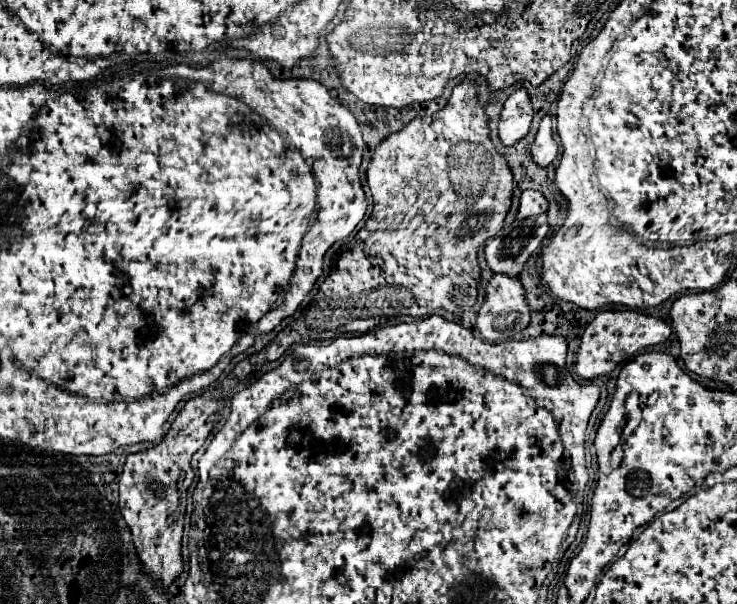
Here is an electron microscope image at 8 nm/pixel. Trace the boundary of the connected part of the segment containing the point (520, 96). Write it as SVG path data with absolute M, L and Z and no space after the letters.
M519 88L507 98L501 110L499 128L497 128L501 142L505 146L517 144L521 138L527 136L531 128L531 120L533 120L533 108L531 108L529 96L523 88Z

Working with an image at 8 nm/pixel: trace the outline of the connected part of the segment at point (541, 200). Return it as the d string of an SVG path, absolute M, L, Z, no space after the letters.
M525 190L521 194L521 202L519 202L519 212L515 216L515 220L523 220L527 216L537 216L547 212L547 198L537 192L537 190Z

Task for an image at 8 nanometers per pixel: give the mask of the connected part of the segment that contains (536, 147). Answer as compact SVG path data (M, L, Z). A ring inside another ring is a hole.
M543 116L535 142L531 144L531 158L537 166L549 168L559 154L559 146L553 140L553 120L551 116Z

